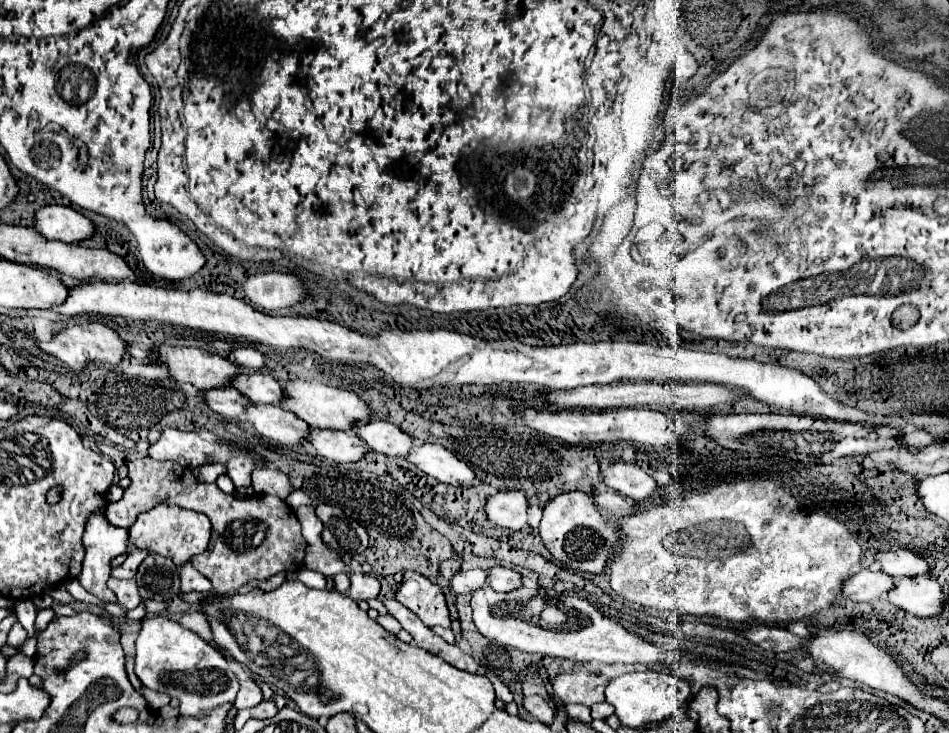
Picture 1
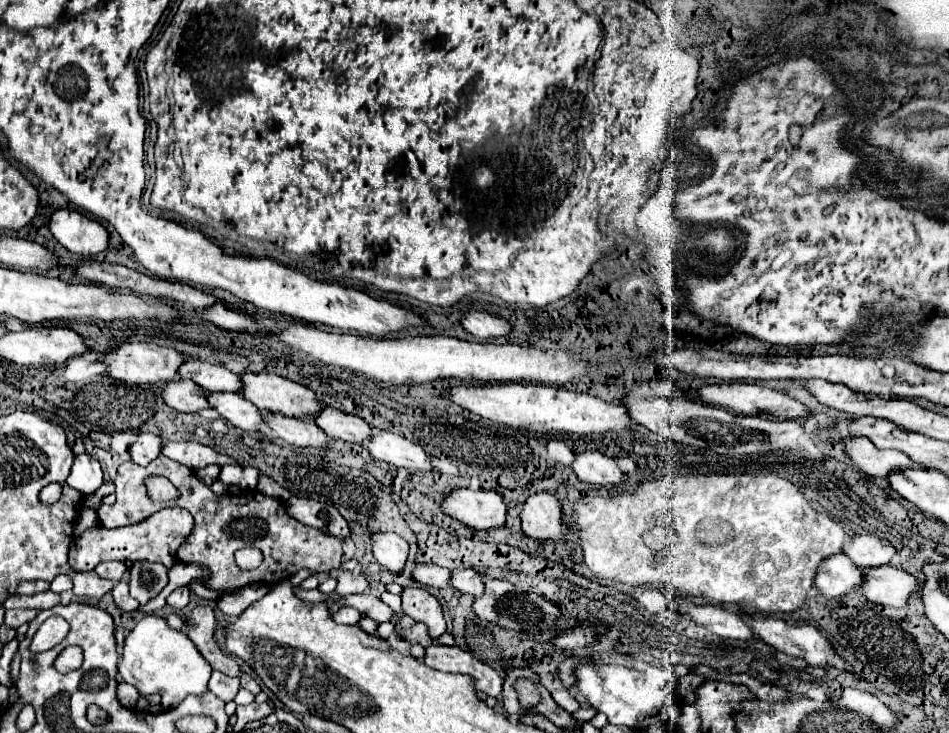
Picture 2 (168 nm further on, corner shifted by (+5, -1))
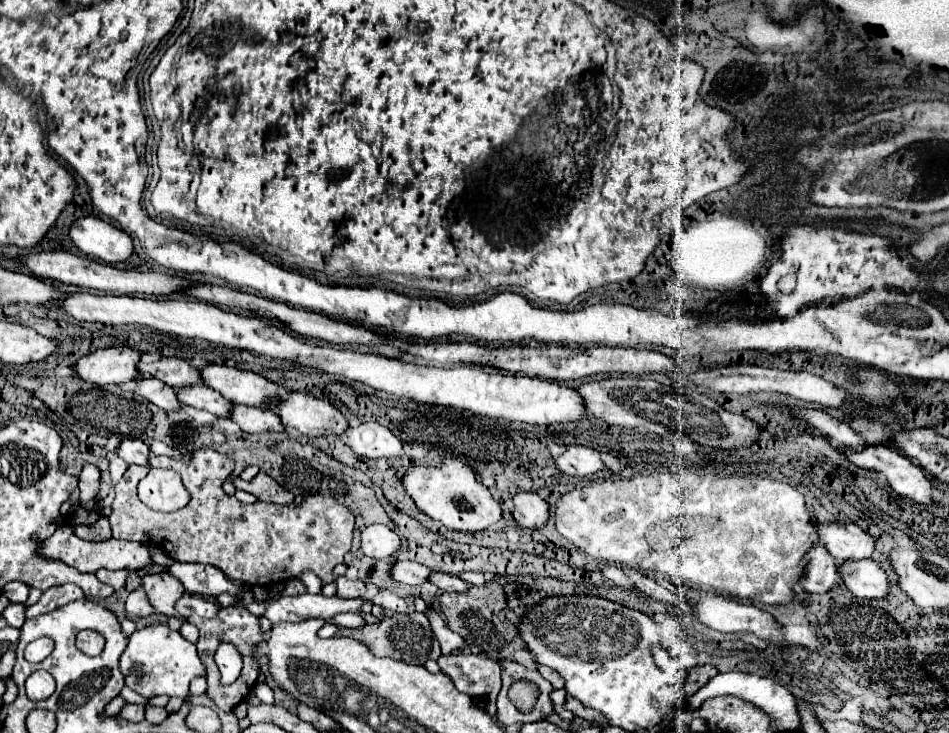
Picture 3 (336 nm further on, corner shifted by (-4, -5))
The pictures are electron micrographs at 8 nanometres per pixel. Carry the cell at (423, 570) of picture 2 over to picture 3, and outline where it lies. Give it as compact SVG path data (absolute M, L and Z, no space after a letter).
M400 559L392 569L392 577L406 585L424 585L424 583L428 583L430 573L432 573L432 569L426 569L426 565L420 565L420 563L408 561L408 559Z

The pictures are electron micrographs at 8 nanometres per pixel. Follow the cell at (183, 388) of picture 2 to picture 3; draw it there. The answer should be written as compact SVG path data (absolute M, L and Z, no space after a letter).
M148 377L148 379L140 379L136 393L144 399L148 399L150 403L158 405L164 411L180 411L184 405L178 401L178 395L174 393L174 387L162 385L162 381Z

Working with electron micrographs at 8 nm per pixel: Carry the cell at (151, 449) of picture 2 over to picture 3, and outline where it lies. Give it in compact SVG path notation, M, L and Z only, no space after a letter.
M124 439L122 445L118 447L118 455L128 463L128 465L144 465L148 467L150 459L150 447L142 439Z

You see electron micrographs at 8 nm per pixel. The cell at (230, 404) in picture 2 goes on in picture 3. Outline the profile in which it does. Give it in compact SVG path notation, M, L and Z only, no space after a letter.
M192 385L178 389L178 399L184 405L210 411L216 417L230 417L230 401L226 401L218 391L206 387L206 385Z

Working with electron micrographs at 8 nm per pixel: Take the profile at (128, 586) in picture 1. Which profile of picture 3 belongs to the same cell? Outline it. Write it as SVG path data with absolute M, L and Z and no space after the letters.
M136 589L136 591L132 591L128 595L128 599L126 599L126 611L130 615L136 615L136 617L150 617L154 613L154 609L148 603L148 597L146 597L146 593L142 589Z

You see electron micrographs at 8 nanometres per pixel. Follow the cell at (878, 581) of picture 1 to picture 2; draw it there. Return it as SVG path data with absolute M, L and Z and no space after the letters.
M837 553L821 561L815 573L815 587L827 597L841 597L857 589L861 585L861 569L855 567L849 557Z

